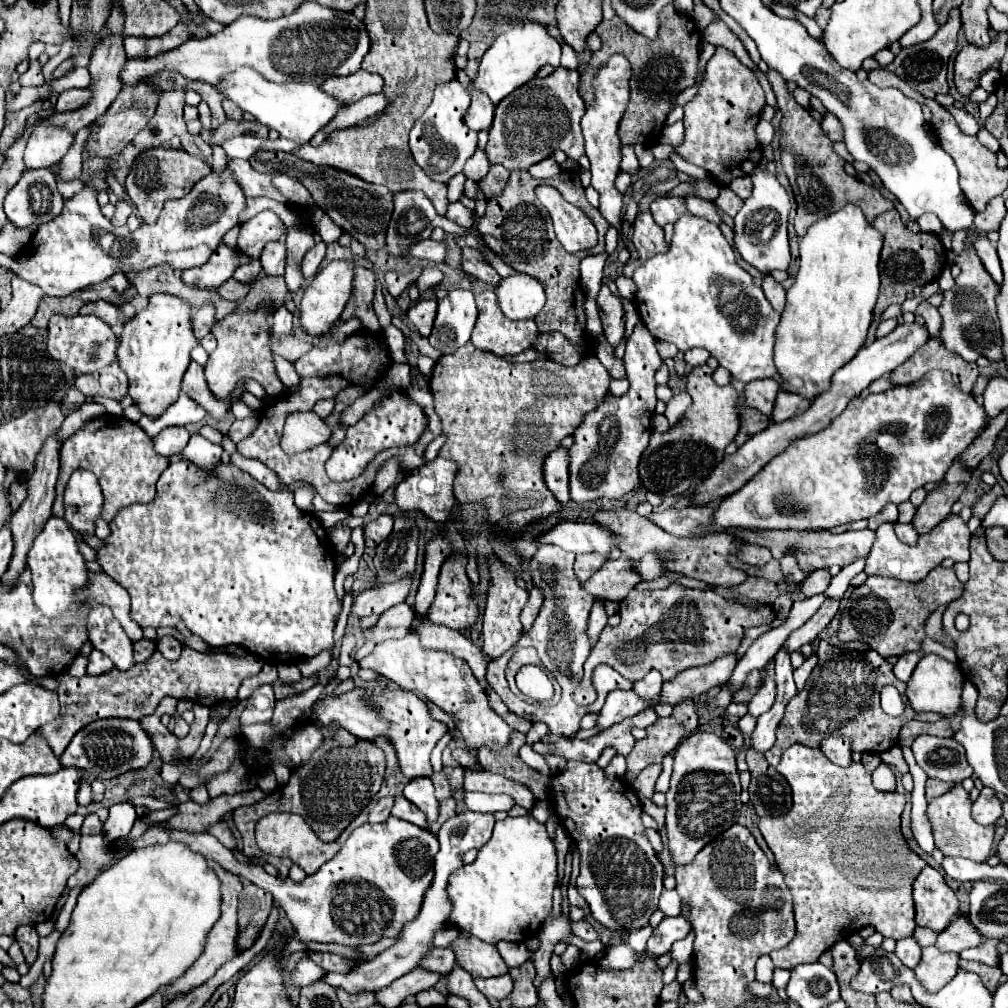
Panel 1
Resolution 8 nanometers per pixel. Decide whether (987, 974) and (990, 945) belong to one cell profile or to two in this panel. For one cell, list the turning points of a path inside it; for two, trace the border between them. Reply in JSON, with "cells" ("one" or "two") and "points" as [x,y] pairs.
{"cells":"two","points":[[959,959],[981,962],[982,964],[991,967],[999,967]]}

